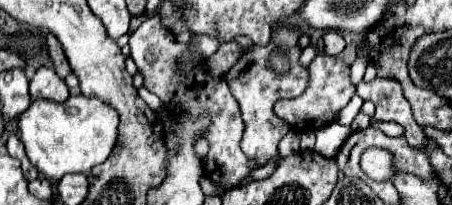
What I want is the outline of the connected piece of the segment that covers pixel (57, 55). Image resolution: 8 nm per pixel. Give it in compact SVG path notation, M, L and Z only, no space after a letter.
M48 34L48 48L50 48L50 58L54 62L54 70L60 78L66 78L68 74L72 74L72 68L66 60L66 54L62 50L62 44L58 42L58 38L54 34Z

